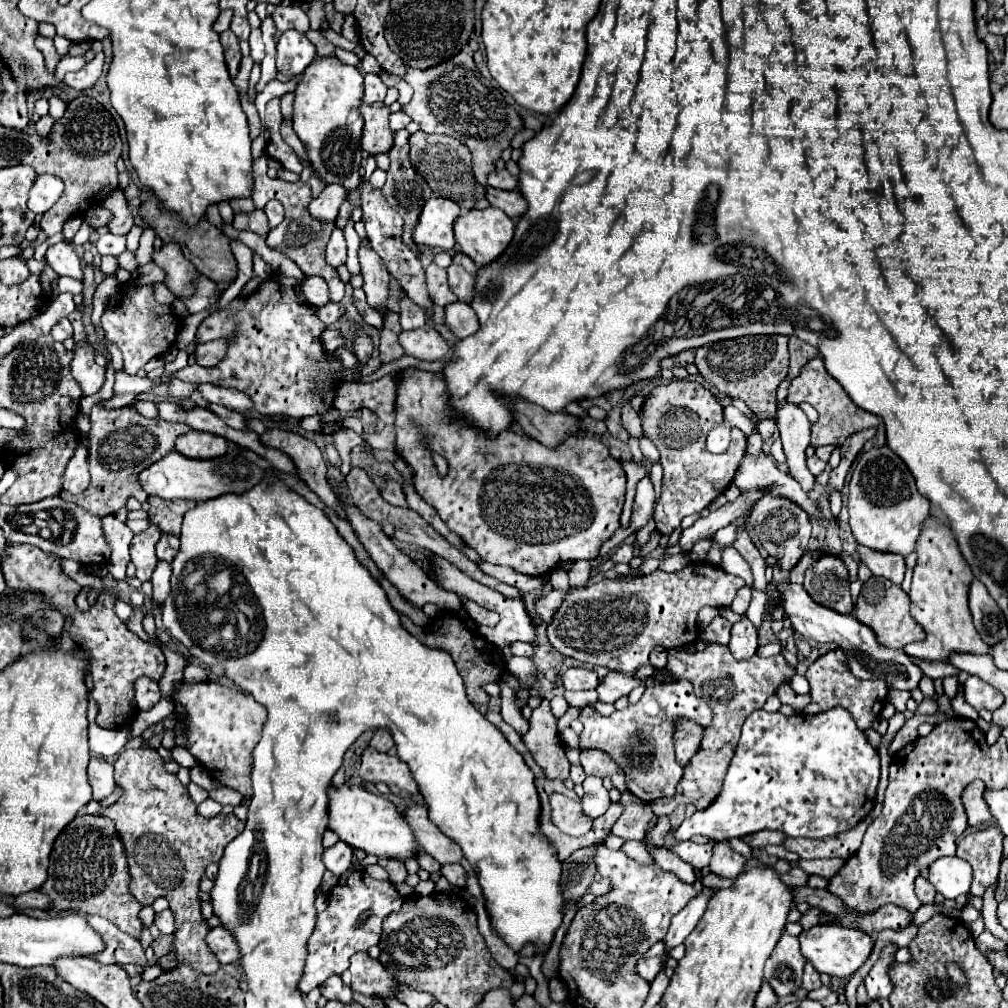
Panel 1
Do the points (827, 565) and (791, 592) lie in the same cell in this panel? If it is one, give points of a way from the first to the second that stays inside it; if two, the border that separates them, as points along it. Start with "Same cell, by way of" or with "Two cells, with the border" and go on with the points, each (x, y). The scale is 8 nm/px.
Two cells, with the border (803, 585), (815, 603), (833, 609), (833, 611), (843, 615), (854, 614)

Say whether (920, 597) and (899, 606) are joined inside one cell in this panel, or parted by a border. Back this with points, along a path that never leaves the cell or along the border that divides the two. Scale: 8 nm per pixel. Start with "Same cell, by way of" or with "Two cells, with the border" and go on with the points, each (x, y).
Two cells, with the border (903, 650), (911, 643), (924, 641), (926, 637), (923, 627), (911, 617), (910, 597), (908, 595)

